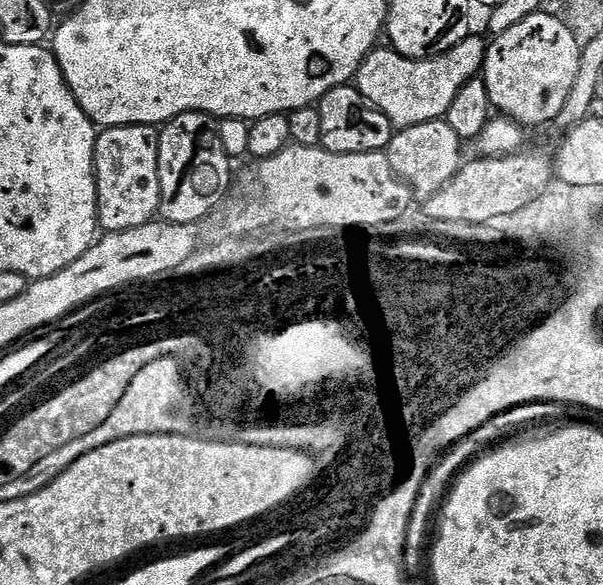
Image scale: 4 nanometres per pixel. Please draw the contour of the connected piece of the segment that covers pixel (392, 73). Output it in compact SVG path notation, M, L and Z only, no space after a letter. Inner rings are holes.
M470 36L455 48L434 58L404 58L392 48L375 48L363 60L355 79L357 91L379 108L395 128L427 124L436 118L444 119L451 100L467 80L478 77L485 64L486 39Z

